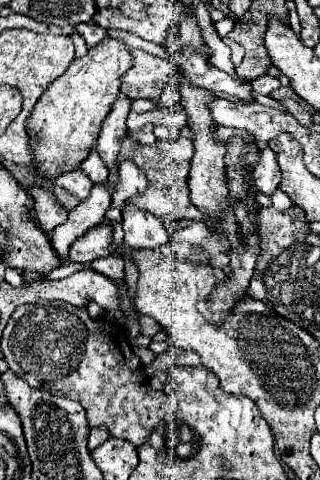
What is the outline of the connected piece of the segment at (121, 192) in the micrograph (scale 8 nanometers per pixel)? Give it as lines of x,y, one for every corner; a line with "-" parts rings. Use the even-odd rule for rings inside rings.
132,161
120,165
120,183
112,193
112,207
122,207
126,199
143,193
148,185
146,175
134,167

